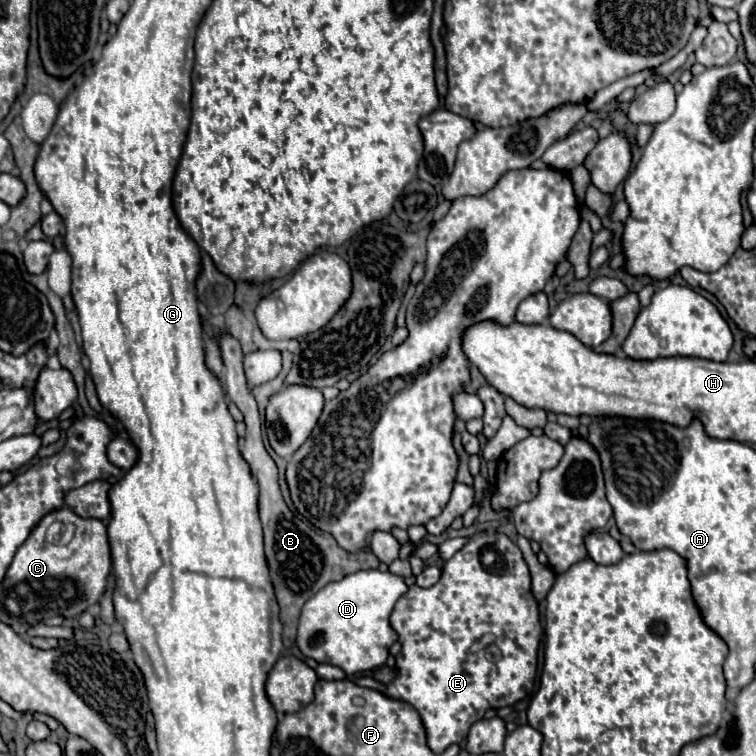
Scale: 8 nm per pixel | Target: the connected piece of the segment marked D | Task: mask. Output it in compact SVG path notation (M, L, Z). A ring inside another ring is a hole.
M361 570L327 584L307 600L301 610L297 626L297 646L301 654L317 662L339 666L345 674L383 666L391 644L397 642L397 634L389 626L389 616L405 592L407 586L403 578L381 570Z

